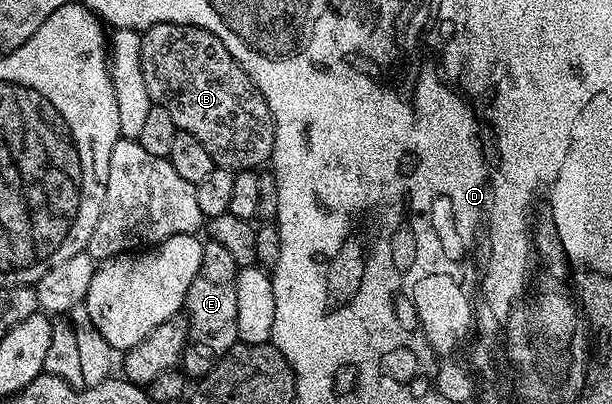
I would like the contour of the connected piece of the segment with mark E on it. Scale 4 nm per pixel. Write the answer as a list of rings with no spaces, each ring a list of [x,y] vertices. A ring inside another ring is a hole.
[[[208,239],[203,246],[201,270],[189,286],[185,305],[187,344],[183,348],[181,368],[188,377],[202,378],[217,366],[221,357],[234,344],[240,343],[237,334],[237,276],[239,265],[233,262],[229,250],[221,242]]]

